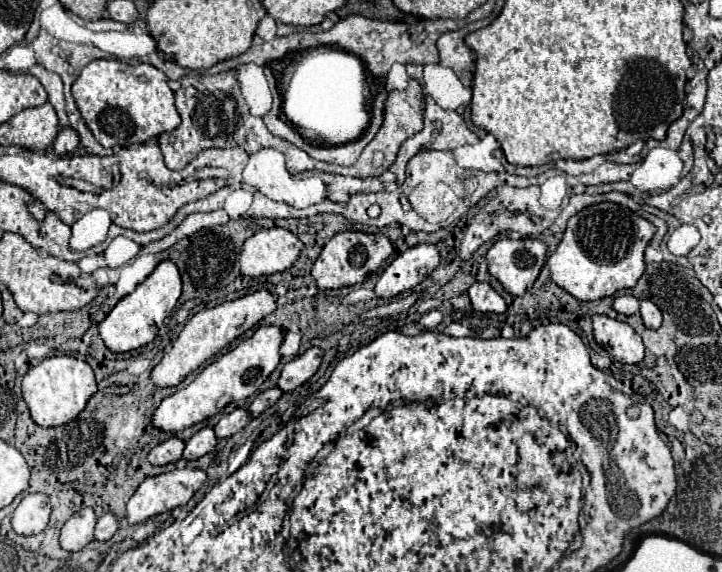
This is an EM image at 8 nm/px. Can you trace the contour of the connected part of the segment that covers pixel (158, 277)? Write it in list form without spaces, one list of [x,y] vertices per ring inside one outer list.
[[[162,260],[154,268],[154,272],[142,284],[138,284],[138,288],[132,294],[124,296],[114,306],[114,310],[100,322],[98,330],[100,330],[104,344],[112,352],[128,352],[128,350],[146,346],[148,342],[156,338],[160,326],[164,324],[166,316],[176,306],[180,294],[182,294],[182,280],[180,280],[180,272],[176,264],[172,260]]]

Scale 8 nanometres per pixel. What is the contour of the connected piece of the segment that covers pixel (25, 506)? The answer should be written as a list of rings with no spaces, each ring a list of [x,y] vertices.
[[[26,494],[12,514],[12,528],[22,536],[38,534],[48,526],[50,514],[52,506],[48,494]]]

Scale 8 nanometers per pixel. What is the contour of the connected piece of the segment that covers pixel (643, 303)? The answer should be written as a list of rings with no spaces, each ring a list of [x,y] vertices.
[[[640,300],[640,314],[646,328],[660,328],[662,314],[652,300]]]

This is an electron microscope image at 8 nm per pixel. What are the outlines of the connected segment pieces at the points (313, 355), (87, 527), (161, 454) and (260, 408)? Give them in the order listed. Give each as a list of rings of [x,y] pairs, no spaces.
[[[308,348],[304,354],[292,358],[284,368],[282,368],[282,374],[280,374],[280,380],[278,380],[278,386],[284,390],[284,392],[292,392],[294,388],[302,386],[306,380],[310,380],[318,368],[320,368],[320,362],[322,362],[322,350],[320,348]]]
[[[84,508],[76,512],[62,528],[60,546],[68,552],[78,552],[94,540],[96,512],[92,508]]]
[[[176,436],[160,442],[158,446],[154,446],[148,454],[150,464],[154,466],[162,466],[162,464],[170,464],[170,462],[178,462],[182,458],[184,452],[184,442]]]
[[[274,386],[274,388],[270,388],[270,390],[264,390],[264,392],[260,392],[256,398],[254,398],[254,402],[248,406],[248,410],[250,410],[250,416],[252,418],[256,418],[256,416],[260,416],[266,408],[270,408],[280,396],[282,396],[284,392],[278,388],[278,386]]]

